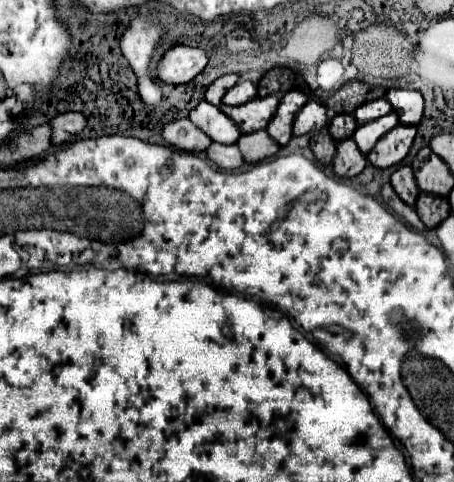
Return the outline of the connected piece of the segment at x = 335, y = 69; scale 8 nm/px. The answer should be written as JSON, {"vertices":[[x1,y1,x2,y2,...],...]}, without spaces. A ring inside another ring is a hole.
{"vertices":[[327,59,317,67,317,83,323,89,333,89,343,75,343,65,337,59]]}

